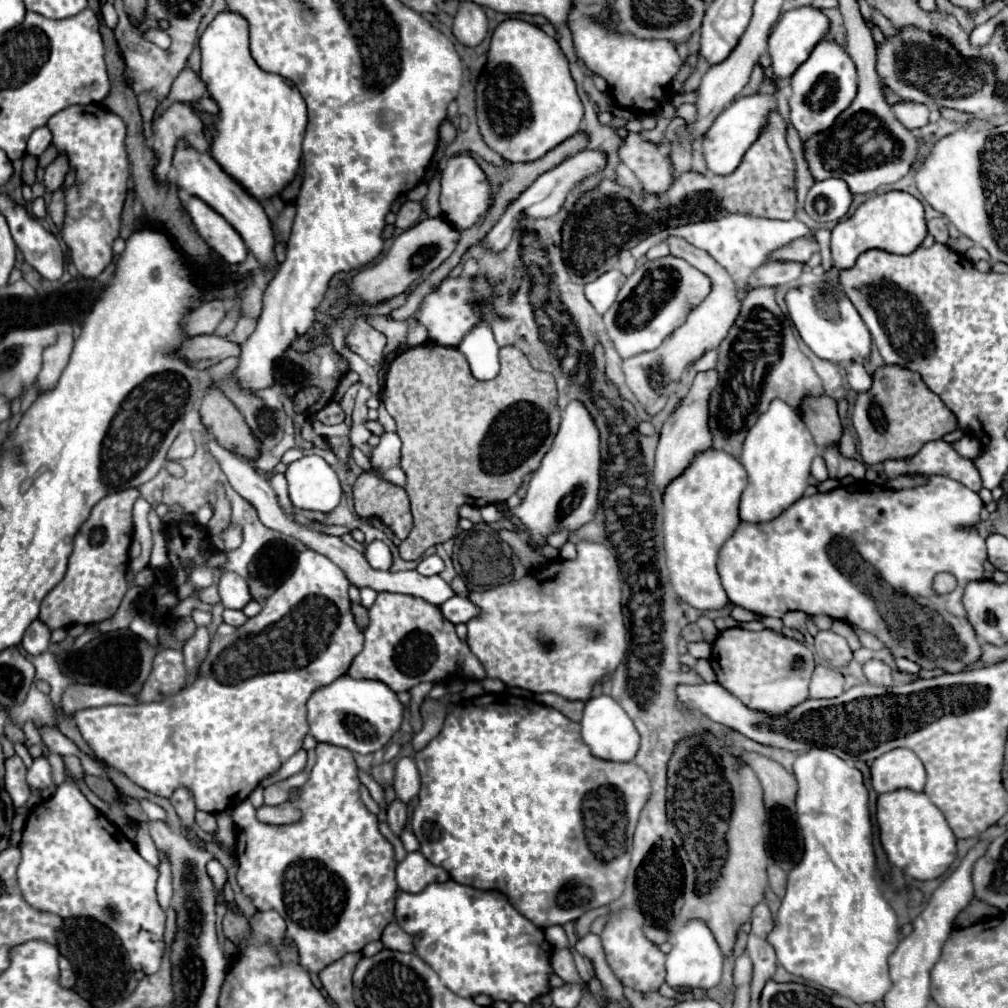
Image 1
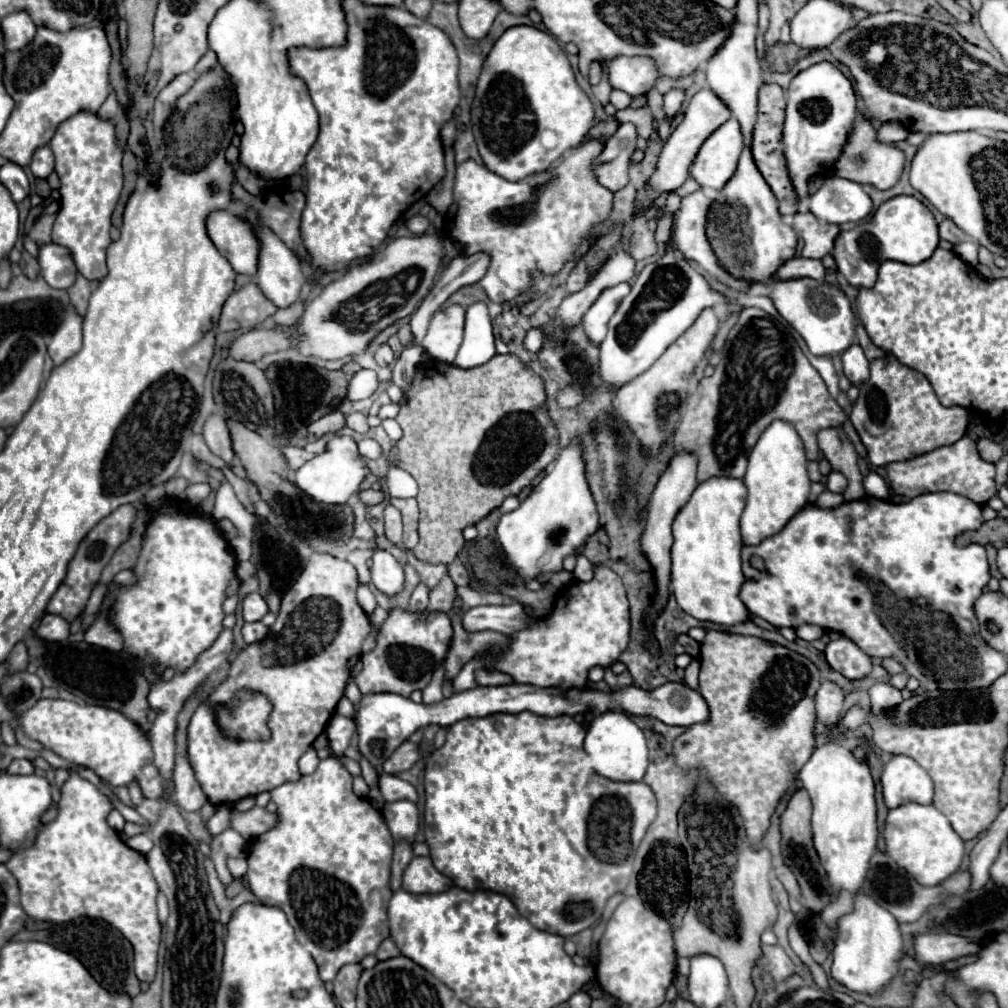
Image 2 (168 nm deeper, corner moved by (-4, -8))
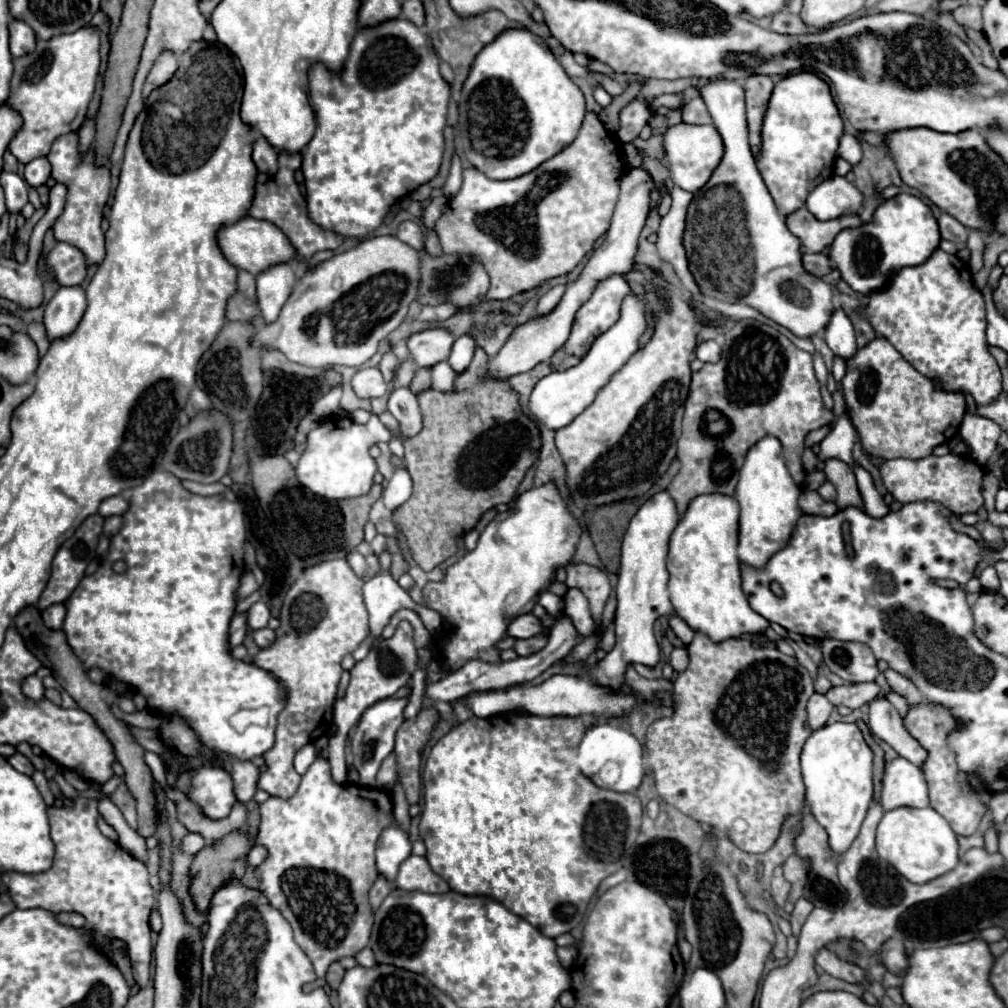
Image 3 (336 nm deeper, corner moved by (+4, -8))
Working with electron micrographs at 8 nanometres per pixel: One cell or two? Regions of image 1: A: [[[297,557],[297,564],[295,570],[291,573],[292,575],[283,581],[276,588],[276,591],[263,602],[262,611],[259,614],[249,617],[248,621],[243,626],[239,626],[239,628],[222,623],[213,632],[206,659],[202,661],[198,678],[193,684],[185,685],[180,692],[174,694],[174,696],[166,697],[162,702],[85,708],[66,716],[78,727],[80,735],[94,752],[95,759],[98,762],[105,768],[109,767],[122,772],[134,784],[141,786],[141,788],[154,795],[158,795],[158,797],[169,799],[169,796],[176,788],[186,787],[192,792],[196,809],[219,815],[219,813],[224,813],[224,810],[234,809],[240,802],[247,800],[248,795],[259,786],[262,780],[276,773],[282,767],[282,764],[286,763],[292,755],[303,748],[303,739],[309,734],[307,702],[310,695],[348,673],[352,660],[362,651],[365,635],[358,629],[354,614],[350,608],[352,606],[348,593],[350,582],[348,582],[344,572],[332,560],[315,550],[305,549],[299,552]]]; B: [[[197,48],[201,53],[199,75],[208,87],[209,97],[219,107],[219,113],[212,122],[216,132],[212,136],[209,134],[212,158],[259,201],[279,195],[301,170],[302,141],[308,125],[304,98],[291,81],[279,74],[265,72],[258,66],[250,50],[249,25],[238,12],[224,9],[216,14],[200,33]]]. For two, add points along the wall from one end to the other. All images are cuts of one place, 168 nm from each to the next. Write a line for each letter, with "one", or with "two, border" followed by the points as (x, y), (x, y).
A: one
B: one

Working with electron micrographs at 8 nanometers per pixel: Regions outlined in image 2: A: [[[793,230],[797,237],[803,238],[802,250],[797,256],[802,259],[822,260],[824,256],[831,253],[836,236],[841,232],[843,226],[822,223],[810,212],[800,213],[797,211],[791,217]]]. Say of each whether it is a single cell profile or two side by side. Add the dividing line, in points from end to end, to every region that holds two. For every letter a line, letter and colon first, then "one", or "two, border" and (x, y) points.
A: one

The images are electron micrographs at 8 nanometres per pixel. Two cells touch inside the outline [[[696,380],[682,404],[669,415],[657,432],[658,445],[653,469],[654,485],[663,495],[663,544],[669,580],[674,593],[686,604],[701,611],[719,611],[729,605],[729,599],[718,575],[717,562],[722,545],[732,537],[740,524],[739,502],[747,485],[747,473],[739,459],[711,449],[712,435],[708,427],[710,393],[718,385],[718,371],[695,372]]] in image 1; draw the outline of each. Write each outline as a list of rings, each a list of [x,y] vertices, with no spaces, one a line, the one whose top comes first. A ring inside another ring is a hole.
[[[709,369],[695,372],[696,380],[690,388],[690,392],[682,398],[682,404],[669,415],[657,432],[659,435],[658,445],[655,451],[655,466],[653,469],[654,485],[663,493],[667,484],[681,476],[684,470],[690,466],[694,458],[711,449],[712,435],[708,427],[708,403],[710,393],[718,385],[718,371]]]
[[[709,449],[698,454],[662,493],[663,544],[671,588],[692,608],[719,611],[730,604],[718,575],[717,562],[722,545],[740,524],[739,502],[746,485],[746,469],[739,459]]]

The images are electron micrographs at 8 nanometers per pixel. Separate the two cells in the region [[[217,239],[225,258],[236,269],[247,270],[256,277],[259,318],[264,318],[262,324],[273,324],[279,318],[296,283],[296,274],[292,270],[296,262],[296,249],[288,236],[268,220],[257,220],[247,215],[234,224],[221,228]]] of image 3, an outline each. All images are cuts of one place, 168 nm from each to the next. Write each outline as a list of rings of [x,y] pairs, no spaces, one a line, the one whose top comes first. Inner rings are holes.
[[[249,215],[244,216],[234,224],[221,228],[217,239],[225,258],[236,266],[236,269],[247,270],[254,277],[276,264],[296,262],[296,249],[290,243],[288,236],[268,220],[257,220]]]
[[[291,263],[276,264],[265,272],[257,274],[257,301],[260,310],[259,318],[264,318],[262,324],[273,324],[279,318],[280,311],[296,283],[296,274],[292,267],[294,264]]]

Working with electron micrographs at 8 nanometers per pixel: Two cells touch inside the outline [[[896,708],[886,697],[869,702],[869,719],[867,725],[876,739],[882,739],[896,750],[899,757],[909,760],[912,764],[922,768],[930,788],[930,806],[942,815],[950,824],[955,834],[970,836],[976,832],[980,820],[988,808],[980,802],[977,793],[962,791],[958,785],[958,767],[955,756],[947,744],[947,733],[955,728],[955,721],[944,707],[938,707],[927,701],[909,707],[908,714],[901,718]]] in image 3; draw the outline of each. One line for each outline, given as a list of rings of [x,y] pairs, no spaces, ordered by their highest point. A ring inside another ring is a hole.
[[[886,697],[869,702],[867,725],[876,739],[882,739],[896,750],[899,757],[922,768],[928,752],[908,733],[903,719]]]
[[[927,701],[910,706],[907,713],[903,722],[908,733],[916,738],[928,752],[928,758],[924,764],[924,776],[930,788],[930,806],[945,818],[955,834],[960,834],[960,836],[974,834],[988,805],[980,802],[976,792],[962,791],[958,785],[958,767],[955,763],[955,756],[947,744],[947,733],[955,728],[954,718],[944,707],[938,707],[937,704]]]

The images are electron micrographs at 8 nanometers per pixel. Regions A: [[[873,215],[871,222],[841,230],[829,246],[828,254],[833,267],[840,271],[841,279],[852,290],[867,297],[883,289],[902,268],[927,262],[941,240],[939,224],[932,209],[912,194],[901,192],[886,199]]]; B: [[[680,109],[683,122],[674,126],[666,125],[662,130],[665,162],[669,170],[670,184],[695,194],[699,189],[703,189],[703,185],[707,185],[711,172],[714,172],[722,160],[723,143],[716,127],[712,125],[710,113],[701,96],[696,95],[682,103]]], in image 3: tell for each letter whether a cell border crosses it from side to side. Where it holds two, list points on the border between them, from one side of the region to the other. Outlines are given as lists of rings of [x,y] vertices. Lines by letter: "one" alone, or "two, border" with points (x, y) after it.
A: one
B: two, border (683, 122), (697, 124), (711, 124)

